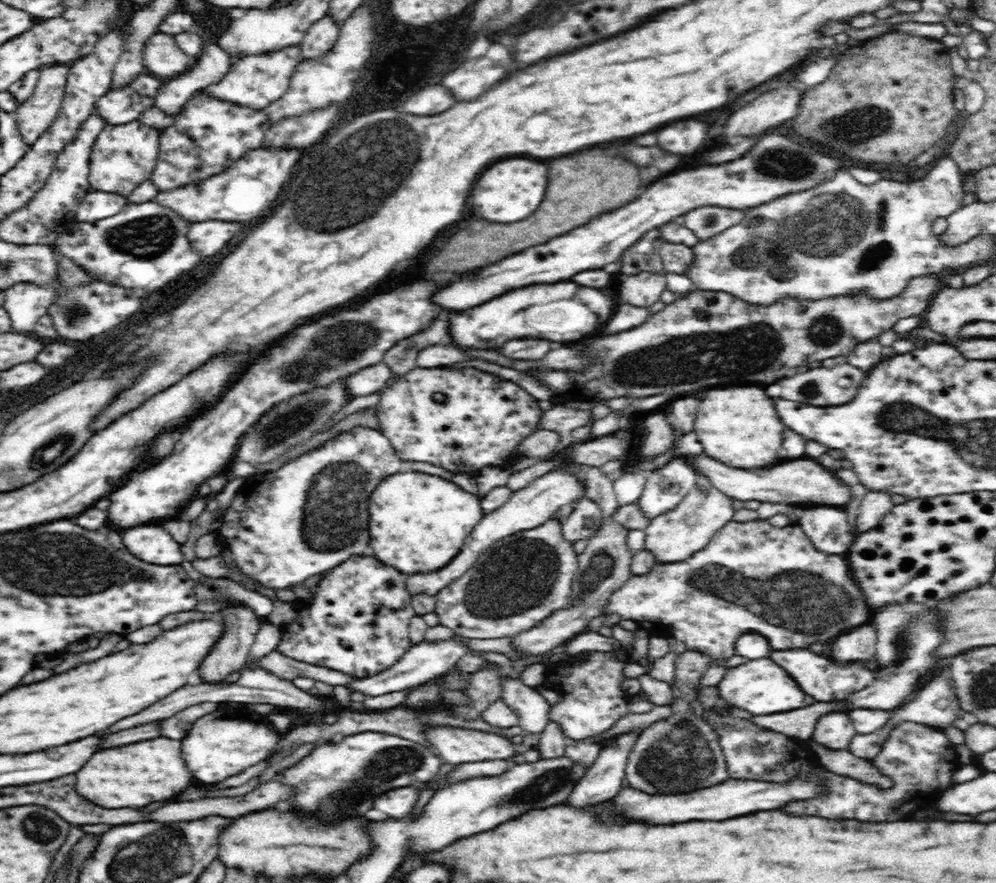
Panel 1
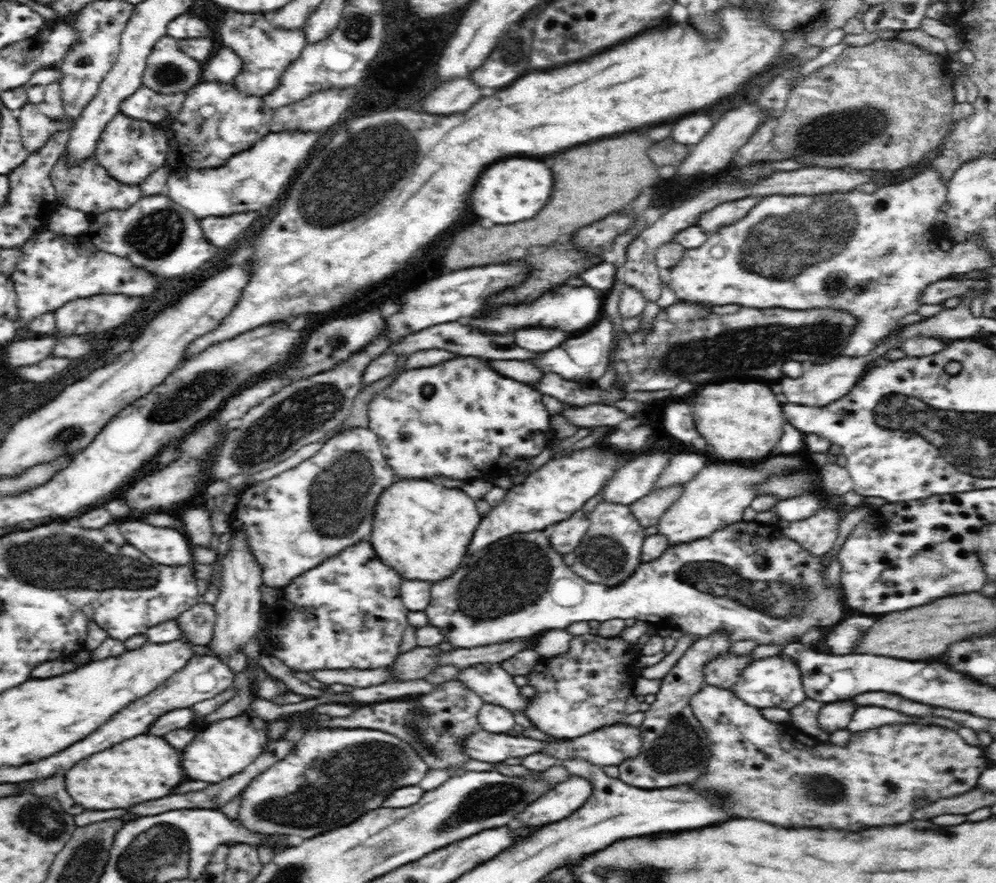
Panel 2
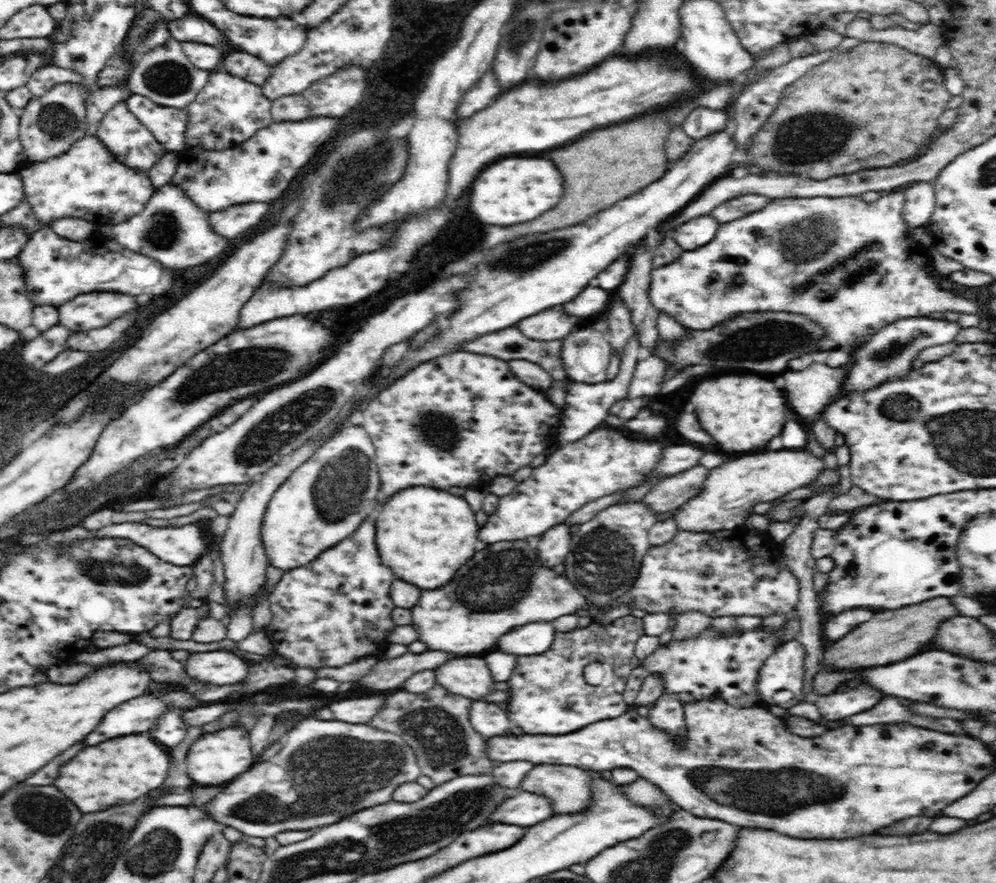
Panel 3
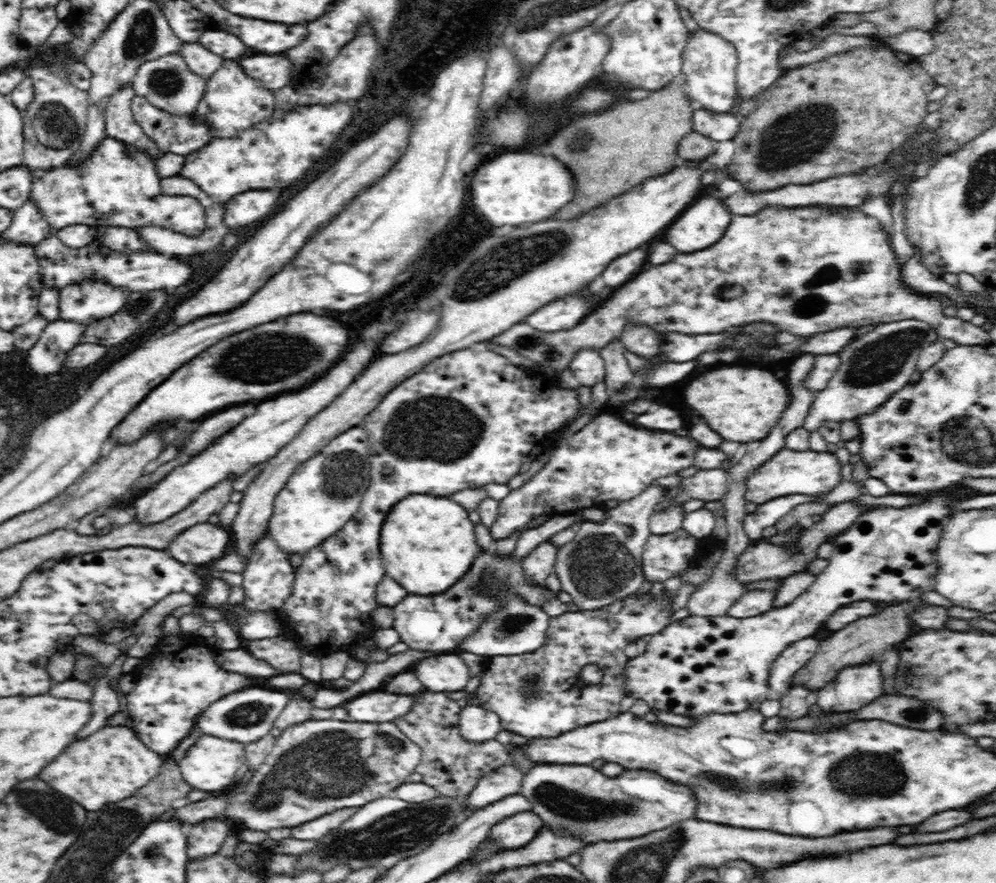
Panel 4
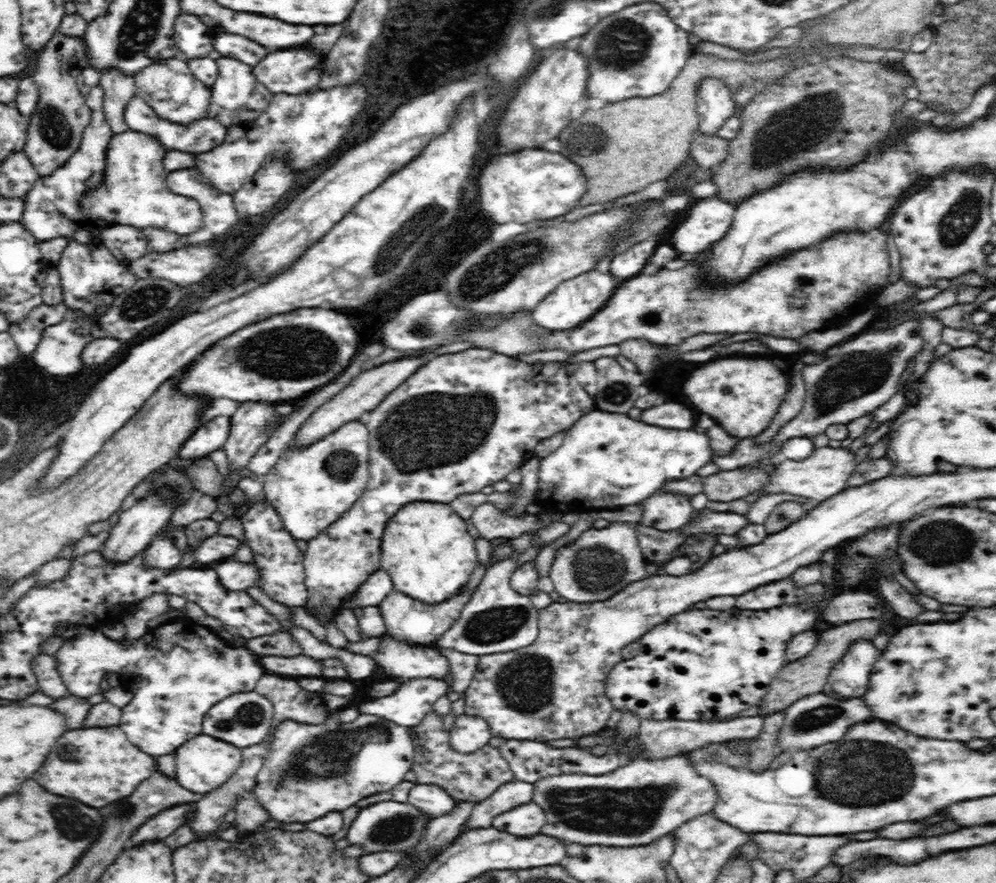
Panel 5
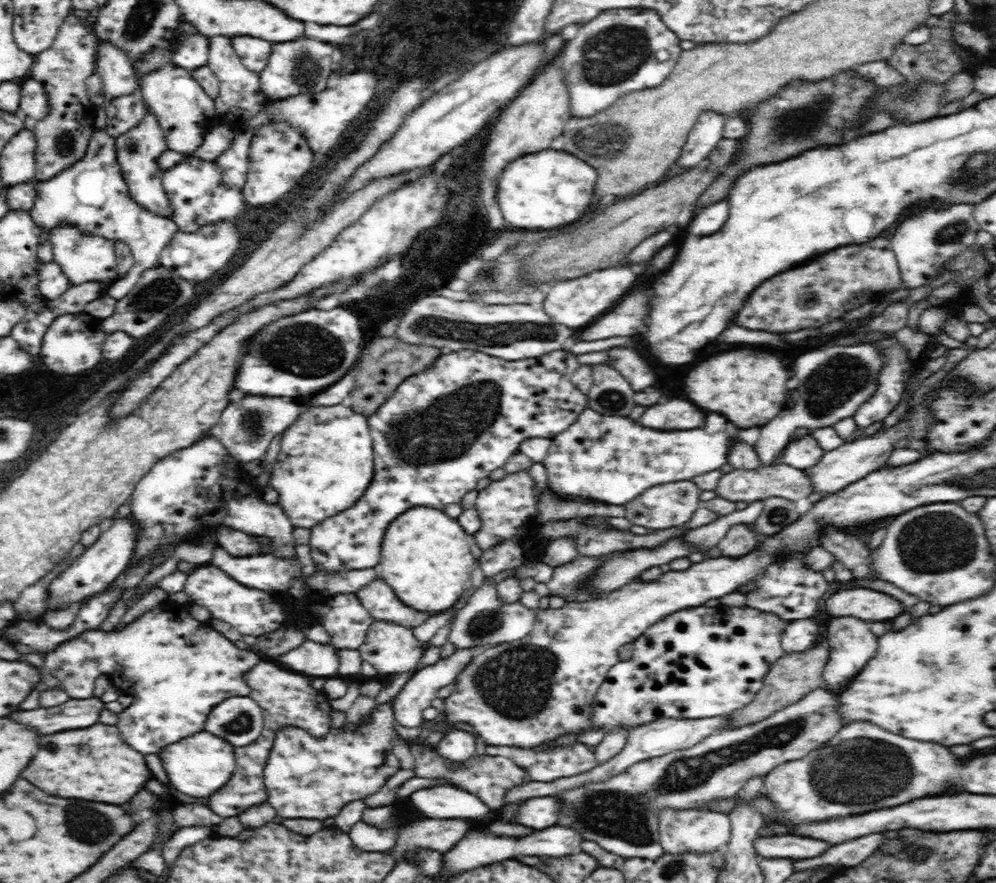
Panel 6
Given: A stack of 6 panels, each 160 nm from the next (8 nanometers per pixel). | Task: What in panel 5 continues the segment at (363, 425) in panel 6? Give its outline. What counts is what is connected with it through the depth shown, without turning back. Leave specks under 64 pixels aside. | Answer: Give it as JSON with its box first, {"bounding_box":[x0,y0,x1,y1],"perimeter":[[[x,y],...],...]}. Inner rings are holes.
{"bounding_box":[262,419,369,540],"perimeter":[[[363,419],[350,420],[307,448],[284,448],[280,461],[262,477],[263,493],[296,540],[310,540],[360,498],[369,479],[369,430]]]}

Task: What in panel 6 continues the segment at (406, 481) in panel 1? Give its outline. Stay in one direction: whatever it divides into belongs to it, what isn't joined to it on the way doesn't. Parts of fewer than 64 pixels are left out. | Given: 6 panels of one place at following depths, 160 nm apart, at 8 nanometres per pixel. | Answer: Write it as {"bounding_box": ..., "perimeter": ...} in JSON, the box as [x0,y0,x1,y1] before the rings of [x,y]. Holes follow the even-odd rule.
{"bounding_box":[375,506,475,616],"perimeter":[[[423,506],[410,508],[388,526],[381,550],[382,556],[375,568],[378,576],[392,587],[402,603],[420,612],[430,613],[430,616],[448,611],[456,604],[469,583],[475,565],[468,546],[468,534],[460,528],[460,524],[438,509]]]}

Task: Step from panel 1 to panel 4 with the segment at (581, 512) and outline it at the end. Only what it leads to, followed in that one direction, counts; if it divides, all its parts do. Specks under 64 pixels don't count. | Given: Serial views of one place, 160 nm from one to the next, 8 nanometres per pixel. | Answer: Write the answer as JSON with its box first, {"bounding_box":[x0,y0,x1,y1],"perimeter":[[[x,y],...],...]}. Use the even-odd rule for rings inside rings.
{"bounding_box":[522,541,556,583],"perimeter":[[[546,541],[526,556],[526,560],[522,562],[526,583],[543,583],[543,580],[554,573],[556,550],[556,547]]]}

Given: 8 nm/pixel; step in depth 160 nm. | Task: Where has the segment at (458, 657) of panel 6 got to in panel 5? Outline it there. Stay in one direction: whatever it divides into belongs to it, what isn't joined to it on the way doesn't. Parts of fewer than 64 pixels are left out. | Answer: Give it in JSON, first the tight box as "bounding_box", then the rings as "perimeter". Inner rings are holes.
{"bounding_box":[360,679,449,728],"perimeter":[[[444,679],[401,680],[394,694],[360,704],[360,712],[381,716],[410,728],[430,714],[432,705],[449,692],[448,689],[448,683]]]}

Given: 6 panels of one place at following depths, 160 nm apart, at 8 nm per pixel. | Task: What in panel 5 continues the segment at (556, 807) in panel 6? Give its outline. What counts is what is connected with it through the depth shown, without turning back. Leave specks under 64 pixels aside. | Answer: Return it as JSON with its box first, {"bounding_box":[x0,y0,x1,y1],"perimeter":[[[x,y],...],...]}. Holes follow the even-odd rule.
{"bounding_box":[491,801,546,836],"perimeter":[[[533,801],[494,817],[491,826],[516,836],[540,834],[546,822],[545,811]]]}

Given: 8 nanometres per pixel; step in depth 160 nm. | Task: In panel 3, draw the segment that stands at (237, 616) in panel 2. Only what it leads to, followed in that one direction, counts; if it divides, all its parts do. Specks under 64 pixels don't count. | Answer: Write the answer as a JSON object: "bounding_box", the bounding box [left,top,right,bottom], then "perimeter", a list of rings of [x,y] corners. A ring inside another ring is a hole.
{"bounding_box":[217,438,323,606],"perimeter":[[[321,438],[316,440],[306,440],[299,448],[296,448],[290,455],[284,456],[277,464],[274,464],[268,471],[258,477],[256,481],[252,481],[247,489],[241,494],[240,500],[235,503],[234,512],[229,515],[228,528],[220,538],[217,544],[221,562],[224,562],[224,574],[226,574],[226,598],[228,598],[228,606],[238,606],[252,600],[252,596],[260,590],[262,584],[266,581],[266,568],[268,568],[268,560],[266,549],[263,547],[261,535],[261,526],[263,516],[265,515],[267,504],[270,502],[273,492],[294,472],[295,468],[304,464],[310,456],[319,449],[323,444]]]}

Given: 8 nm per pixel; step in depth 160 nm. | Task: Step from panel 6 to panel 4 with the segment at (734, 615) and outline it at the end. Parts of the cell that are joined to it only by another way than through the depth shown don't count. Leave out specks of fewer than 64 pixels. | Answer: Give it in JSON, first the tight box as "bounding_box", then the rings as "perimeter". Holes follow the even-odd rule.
{"bounding_box":[624,493,966,716],"perimeter":[[[942,493],[942,498],[938,496],[938,498],[932,498],[930,502],[926,502],[926,504],[916,504],[916,506],[908,506],[902,507],[902,508],[894,508],[894,507],[886,507],[886,506],[878,506],[878,508],[874,508],[871,511],[868,511],[867,513],[864,513],[862,516],[859,516],[855,521],[854,524],[847,528],[842,534],[838,535],[838,538],[836,538],[836,542],[832,542],[834,545],[834,552],[832,552],[832,556],[828,559],[828,566],[824,571],[820,574],[817,574],[816,580],[808,587],[808,590],[806,592],[803,592],[799,596],[797,596],[790,604],[786,604],[786,606],[782,606],[780,608],[776,608],[775,605],[770,608],[770,610],[767,610],[766,612],[762,612],[762,614],[758,614],[758,616],[750,616],[747,618],[734,618],[733,616],[726,615],[726,616],[692,616],[689,615],[686,618],[670,621],[668,623],[668,626],[666,628],[663,628],[660,632],[656,632],[654,635],[650,635],[650,641],[648,641],[648,645],[646,648],[646,651],[637,658],[629,659],[629,662],[626,666],[626,679],[625,679],[625,692],[624,696],[631,696],[634,701],[642,700],[643,702],[646,702],[646,704],[649,705],[649,708],[654,711],[664,711],[664,712],[670,712],[675,715],[680,716],[696,716],[696,715],[707,715],[710,713],[738,713],[738,712],[746,712],[746,710],[758,710],[760,708],[760,705],[762,702],[766,700],[766,694],[768,694],[769,689],[769,679],[770,679],[770,668],[774,662],[776,662],[776,659],[778,659],[780,656],[782,656],[782,652],[786,650],[786,648],[792,646],[794,642],[800,641],[809,637],[813,637],[818,630],[820,630],[820,624],[822,622],[826,622],[826,618],[828,616],[832,616],[832,612],[834,610],[838,610],[840,606],[846,606],[846,604],[850,604],[850,602],[856,602],[856,600],[878,600],[878,602],[894,602],[894,604],[900,604],[900,602],[910,602],[913,603],[914,600],[918,600],[920,598],[920,594],[922,592],[926,592],[926,590],[932,590],[932,584],[933,584],[933,577],[934,574],[936,574],[936,563],[934,563],[934,548],[938,546],[938,540],[940,540],[940,518],[946,518],[946,516],[950,516],[952,514],[952,510],[950,510],[950,502],[962,502],[962,500],[966,500],[966,498],[944,498],[944,493]]]}

